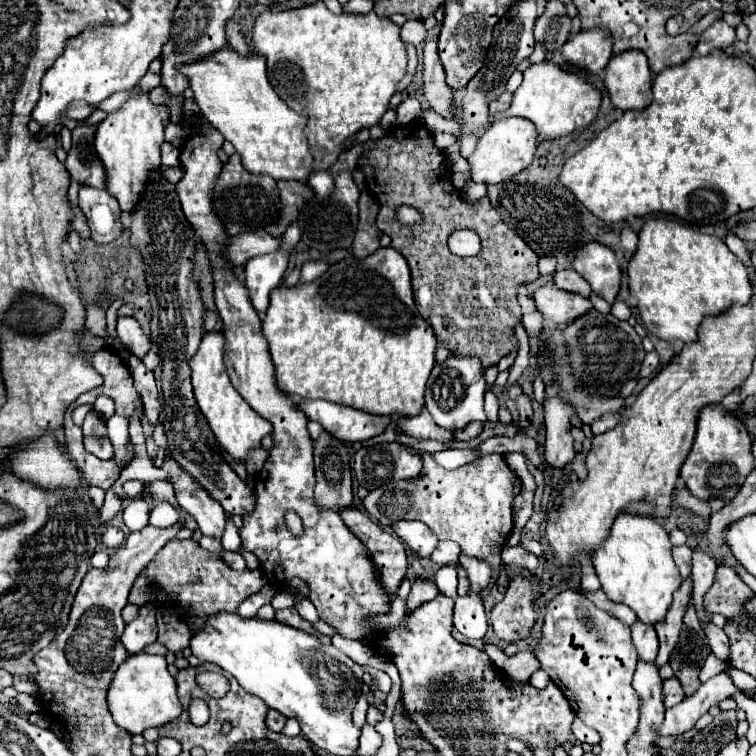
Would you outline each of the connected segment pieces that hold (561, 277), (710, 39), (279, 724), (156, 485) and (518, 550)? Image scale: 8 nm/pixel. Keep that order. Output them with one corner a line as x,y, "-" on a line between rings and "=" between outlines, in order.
566,268
566,270
560,270
554,274
554,284
560,288
560,290
566,290
566,292
576,292
580,296
590,296
590,284
574,270
574,268
=
716,20
712,26
708,26
696,46
698,54
708,54
710,50
726,50
736,42
736,32
732,26
728,26
724,20
=
270,710
270,712
266,714
266,726
268,726
272,732
280,732
280,730
284,728
284,724
286,724
286,718
284,718
280,712
=
162,480
151,482
148,487
149,495
154,500
167,501
176,508
176,510
180,510
174,494
171,493
171,485
170,482
=
506,546
502,550
502,562
506,566
520,566
520,568
526,568
530,572
536,572
536,568
538,568
538,558
522,546
516,546
516,548

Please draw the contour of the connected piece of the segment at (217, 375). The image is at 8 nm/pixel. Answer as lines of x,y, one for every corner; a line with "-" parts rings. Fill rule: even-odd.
206,332
198,352
188,362
192,370
192,386
194,386
194,398
208,420
216,440
222,444
222,448
238,460
244,460
244,456
260,446
262,438
272,432
272,424
264,420
260,414
256,414
244,398
236,392
236,388
230,384
226,366
224,366
224,336
222,332

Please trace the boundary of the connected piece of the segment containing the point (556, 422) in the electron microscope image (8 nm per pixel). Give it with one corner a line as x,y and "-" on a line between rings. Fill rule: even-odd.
546,398
544,416
546,416
546,444
544,444
544,460
550,468
560,470
570,464
576,456
572,444
574,438
570,436
574,408
566,404
562,398

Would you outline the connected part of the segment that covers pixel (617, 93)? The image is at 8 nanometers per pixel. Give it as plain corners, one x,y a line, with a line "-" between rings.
640,50
616,54
606,66
604,84
612,104
620,110
644,110
652,102
652,72

